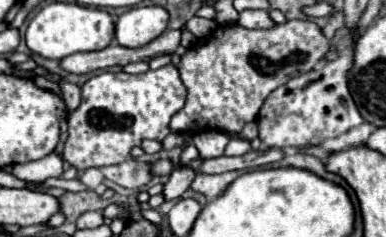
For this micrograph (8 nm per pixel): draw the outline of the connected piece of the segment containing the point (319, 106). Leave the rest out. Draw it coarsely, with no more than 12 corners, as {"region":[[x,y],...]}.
{"region":[[351,54],[275,88],[265,148],[311,146],[363,122]]}

